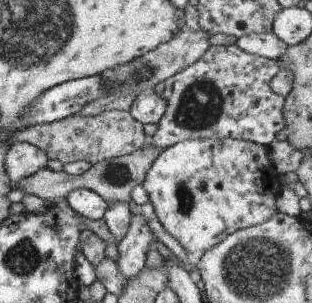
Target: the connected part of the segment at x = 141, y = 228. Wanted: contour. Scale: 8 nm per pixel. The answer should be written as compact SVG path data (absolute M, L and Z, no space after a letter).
M138 213L132 215L129 231L127 235L118 243L118 257L115 262L119 274L127 281L136 278L145 268L149 243L154 237L145 222L145 219Z

